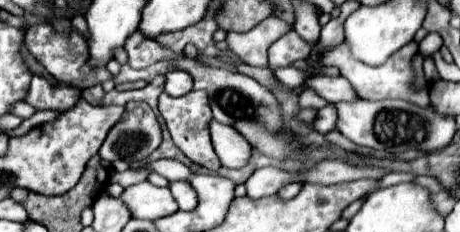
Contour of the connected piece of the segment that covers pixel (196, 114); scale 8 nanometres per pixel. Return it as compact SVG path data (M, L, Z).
M190 91L184 97L170 97L166 93L160 95L160 103L158 109L166 121L166 127L172 135L172 141L176 143L176 147L194 163L210 169L210 171L218 171L220 169L220 159L214 153L212 141L210 141L210 133L208 133L208 125L212 121L212 111L208 105L208 95L204 91Z

